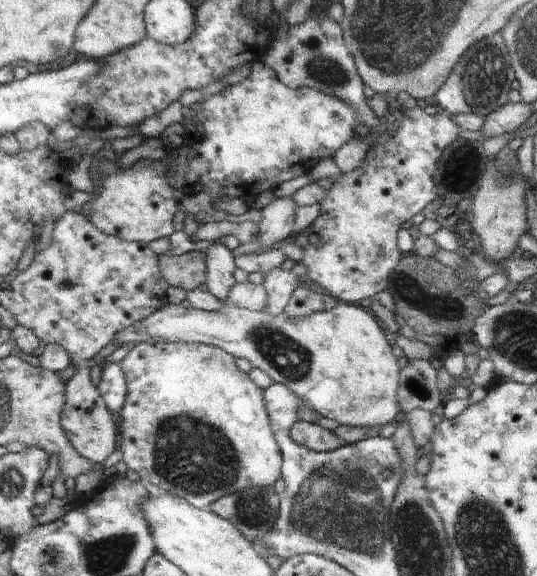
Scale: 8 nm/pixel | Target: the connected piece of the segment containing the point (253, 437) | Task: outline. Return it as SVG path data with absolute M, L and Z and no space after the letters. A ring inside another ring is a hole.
M147 341L135 344L119 363L125 376L127 393L124 404L117 417L119 436L118 449L122 451L123 461L127 468L134 470L146 486L151 489L169 492L171 495L187 500L192 506L209 510L209 506L219 498L243 491L248 487L272 489L279 478L282 478L281 466L283 458L280 447L271 429L269 416L264 402L264 391L259 388L248 373L241 371L236 365L236 358L223 348L206 343L177 343L164 341Z

